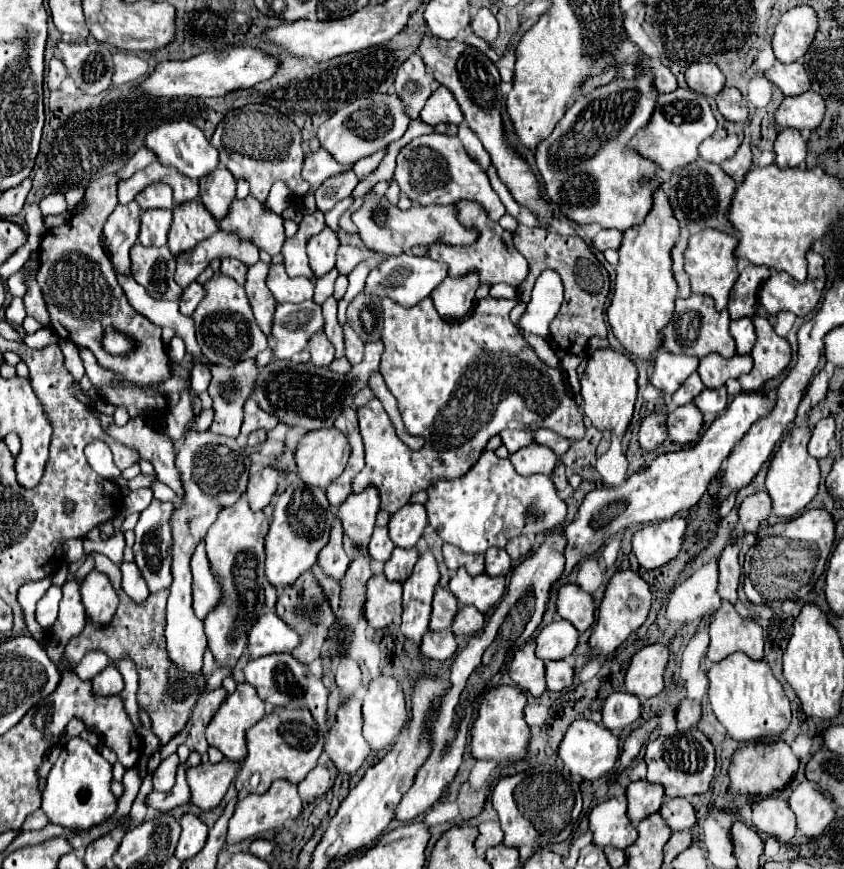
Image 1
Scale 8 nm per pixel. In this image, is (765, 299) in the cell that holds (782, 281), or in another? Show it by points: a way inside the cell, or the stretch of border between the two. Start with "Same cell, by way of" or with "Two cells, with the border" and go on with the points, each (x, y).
Same cell, by way of (765, 292)

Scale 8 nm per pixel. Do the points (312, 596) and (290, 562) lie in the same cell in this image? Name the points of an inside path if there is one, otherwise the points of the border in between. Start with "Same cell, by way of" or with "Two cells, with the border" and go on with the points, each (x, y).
Two cells, with the border (279, 591), (286, 589), (288, 586), (293, 586), (294, 582), (297, 582), (298, 578), (301, 577), (302, 574), (311, 571)

